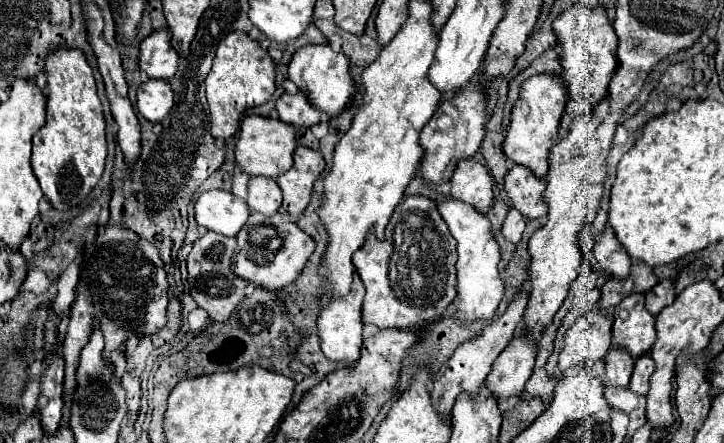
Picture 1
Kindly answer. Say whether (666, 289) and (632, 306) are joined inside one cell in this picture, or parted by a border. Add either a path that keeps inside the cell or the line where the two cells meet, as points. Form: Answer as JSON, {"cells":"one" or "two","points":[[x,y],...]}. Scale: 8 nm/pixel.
{"cells":"two","points":[[644,294],[645,307],[647,308],[647,311],[651,313],[652,316],[655,316]]}

